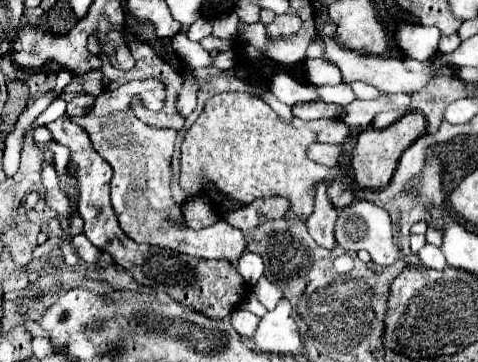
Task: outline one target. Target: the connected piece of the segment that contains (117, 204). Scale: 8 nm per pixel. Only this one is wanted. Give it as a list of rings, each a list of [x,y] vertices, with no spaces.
[[[157,78],[127,82],[117,90],[107,90],[99,94],[95,106],[85,116],[73,118],[73,122],[77,122],[89,134],[93,148],[111,164],[115,172],[111,180],[111,206],[115,210],[119,226],[135,242],[155,244],[201,258],[223,258],[229,262],[237,262],[247,252],[247,242],[241,230],[233,228],[225,220],[219,220],[217,224],[201,230],[193,230],[185,224],[179,206],[175,206],[171,200],[169,188],[169,162],[177,130],[153,128],[133,118],[129,110],[129,100],[133,94],[139,94],[149,110],[161,110],[165,106],[167,86]]]

